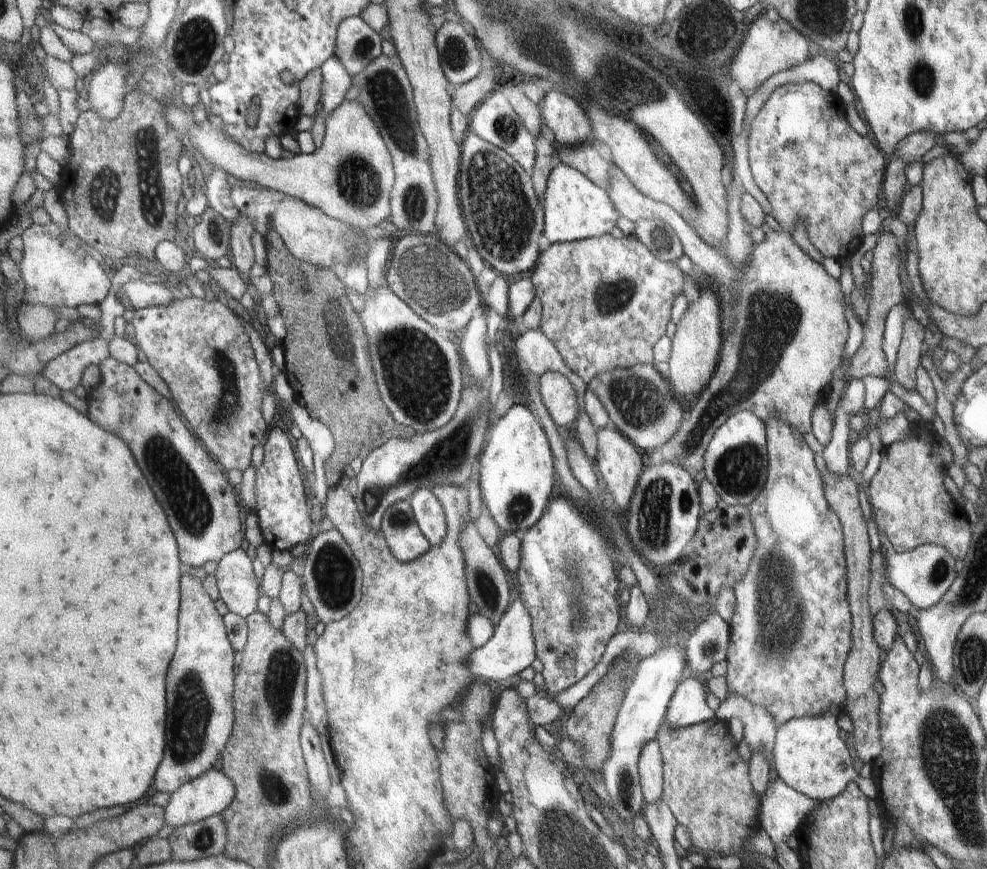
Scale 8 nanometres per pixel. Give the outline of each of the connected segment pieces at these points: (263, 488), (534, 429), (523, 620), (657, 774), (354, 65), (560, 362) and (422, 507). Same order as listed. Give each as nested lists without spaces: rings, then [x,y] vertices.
[[[274,427],[265,444],[265,459],[257,469],[257,508],[265,540],[273,548],[290,550],[298,544],[309,547],[312,537],[312,514],[306,496],[306,484],[302,468],[298,464],[290,436],[282,428]]]
[[[514,405],[492,426],[481,454],[482,502],[502,529],[502,534],[533,529],[545,516],[554,498],[556,457],[549,434],[540,419],[523,405]]]
[[[516,598],[514,606],[506,613],[500,625],[497,626],[494,638],[479,647],[471,656],[471,669],[479,680],[508,680],[528,670],[538,660],[537,640],[533,629],[533,616],[523,598]]]
[[[659,739],[649,742],[641,756],[641,777],[648,803],[665,800],[665,758]]]
[[[360,15],[346,19],[339,30],[336,55],[355,78],[370,66],[382,52],[382,36]]]
[[[542,330],[526,331],[517,338],[517,358],[519,366],[526,377],[530,373],[542,378],[549,372],[565,374],[577,388],[581,398],[584,398],[586,390],[590,388],[582,375],[576,374],[564,360],[563,354],[556,343]]]
[[[420,489],[410,501],[425,535],[433,542],[434,547],[441,547],[449,536],[449,520],[439,496],[434,491]]]

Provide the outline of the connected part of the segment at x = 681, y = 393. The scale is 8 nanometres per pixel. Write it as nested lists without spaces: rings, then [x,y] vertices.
[[[709,288],[700,290],[698,302],[690,306],[686,318],[678,325],[678,334],[674,338],[673,357],[670,362],[670,381],[677,396],[690,400],[688,396],[696,397],[708,386],[713,374],[720,364],[721,346],[724,344],[724,331],[722,327],[722,306]]]

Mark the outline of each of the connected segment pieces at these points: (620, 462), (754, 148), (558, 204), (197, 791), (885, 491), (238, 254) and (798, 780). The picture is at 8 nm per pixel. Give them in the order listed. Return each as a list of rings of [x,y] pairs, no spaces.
[[[610,427],[599,432],[596,465],[606,480],[609,495],[618,500],[622,508],[630,508],[644,472],[644,458],[636,445],[623,432]]]
[[[803,82],[782,85],[770,95],[770,98],[767,98],[764,106],[759,109],[758,114],[751,122],[751,133],[747,138],[749,141],[749,166],[755,183],[758,185],[758,188],[764,192],[764,196],[767,196],[767,200],[769,200],[771,204],[771,215],[778,221],[778,224],[780,224],[783,230],[788,233],[793,232],[794,224],[796,224],[798,218],[806,219],[808,238],[816,247],[816,250],[822,254],[823,258],[835,258],[835,260],[839,262],[845,259],[848,254],[853,256],[863,242],[865,234],[862,221],[864,215],[872,209],[876,209],[878,202],[880,202],[878,192],[880,192],[880,184],[883,183],[885,177],[884,166],[886,166],[884,156],[882,156],[882,151],[878,146],[872,143],[867,136],[860,135],[854,128],[850,127],[850,124],[846,120],[845,107],[846,104],[840,99],[837,93],[824,90],[816,83]]]
[[[564,163],[554,169],[544,203],[545,234],[552,243],[567,243],[601,237],[616,228],[616,222],[621,216],[621,212],[605,187],[598,186],[581,170]]]
[[[222,767],[209,770],[196,780],[187,782],[181,789],[178,789],[171,796],[170,804],[165,808],[167,810],[168,823],[175,827],[196,824],[223,813],[236,800],[238,789],[233,778],[227,775]]]
[[[912,424],[907,439],[892,443],[882,451],[878,470],[867,485],[866,493],[879,532],[888,537],[896,552],[936,544],[949,550],[956,560],[964,560],[971,541],[971,525],[965,511],[944,487],[942,474],[947,470],[937,450],[937,436],[925,430],[925,425]]]
[[[242,215],[237,223],[232,223],[233,256],[235,267],[250,281],[252,268],[256,264],[256,250],[254,250],[254,234],[257,226],[249,216]]]
[[[831,707],[823,715],[790,719],[777,728],[772,754],[778,776],[792,790],[820,802],[842,794],[847,784],[859,775],[852,767],[845,739],[839,735],[836,720],[840,712],[837,707]]]

